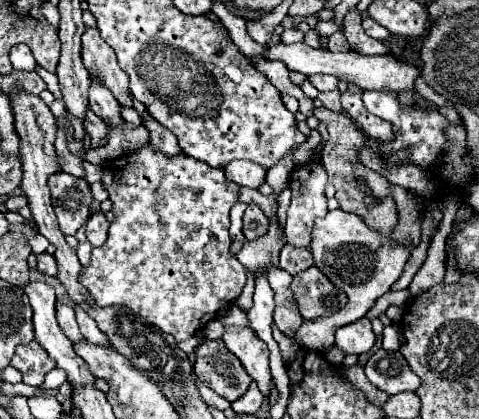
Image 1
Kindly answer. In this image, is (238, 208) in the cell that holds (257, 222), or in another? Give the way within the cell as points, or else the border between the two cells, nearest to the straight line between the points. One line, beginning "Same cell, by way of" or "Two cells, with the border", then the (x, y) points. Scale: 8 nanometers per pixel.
Two cells, with the border (246, 240), (246, 237), (244, 236), (244, 234), (242, 234), (242, 220), (244, 212), (247, 210), (247, 205)

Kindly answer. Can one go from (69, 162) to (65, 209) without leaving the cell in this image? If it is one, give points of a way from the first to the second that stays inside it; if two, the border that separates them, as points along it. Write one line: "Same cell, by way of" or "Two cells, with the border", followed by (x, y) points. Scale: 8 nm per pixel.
Two cells, with the border (60, 170), (63, 172), (67, 172), (67, 174), (71, 174), (71, 176), (75, 176), (75, 178), (87, 180)

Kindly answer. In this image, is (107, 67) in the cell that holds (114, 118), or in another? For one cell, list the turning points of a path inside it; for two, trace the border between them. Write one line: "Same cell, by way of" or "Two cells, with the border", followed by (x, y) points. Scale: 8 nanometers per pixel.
Two cells, with the border (90, 75), (93, 75), (93, 77), (97, 77), (103, 85), (106, 85), (112, 91), (114, 98), (116, 98), (116, 100), (120, 103), (121, 107)

